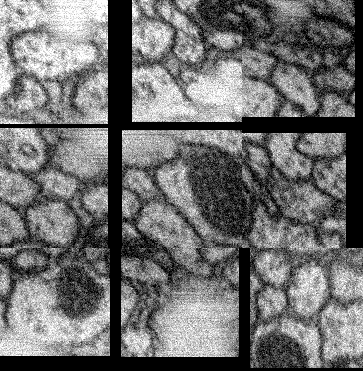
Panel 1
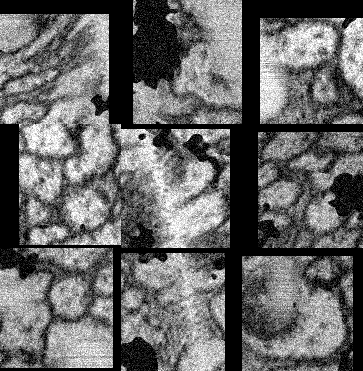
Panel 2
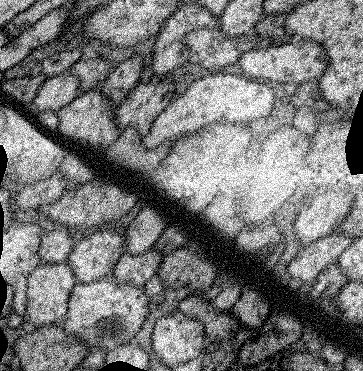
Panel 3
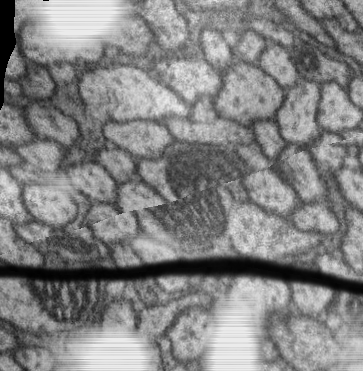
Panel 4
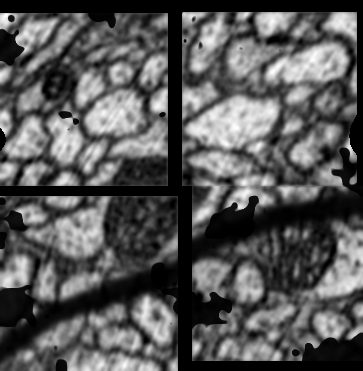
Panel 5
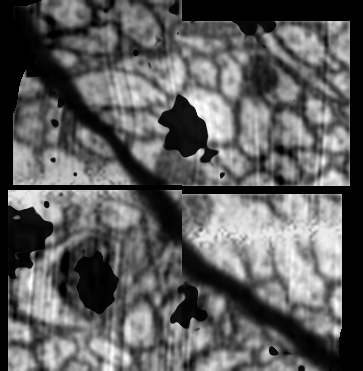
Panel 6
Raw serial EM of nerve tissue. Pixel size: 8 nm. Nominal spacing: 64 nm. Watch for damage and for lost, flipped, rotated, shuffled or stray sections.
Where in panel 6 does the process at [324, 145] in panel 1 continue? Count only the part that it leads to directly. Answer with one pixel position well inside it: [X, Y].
[289, 133]

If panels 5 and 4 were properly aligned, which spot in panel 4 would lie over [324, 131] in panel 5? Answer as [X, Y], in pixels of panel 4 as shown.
[37, 108]

